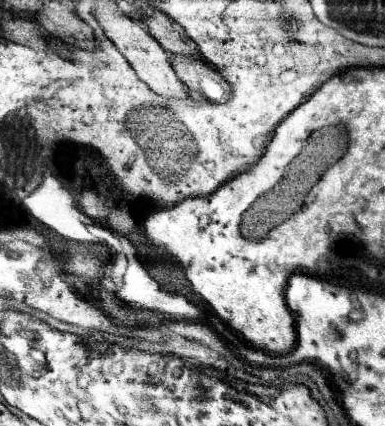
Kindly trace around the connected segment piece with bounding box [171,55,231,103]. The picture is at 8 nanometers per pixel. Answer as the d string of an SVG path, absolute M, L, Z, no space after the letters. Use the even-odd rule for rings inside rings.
M173 57L173 67L177 69L177 75L193 93L199 93L207 97L213 103L225 103L231 97L229 83L205 61L189 61L189 57ZM225 97L225 99L223 99Z

